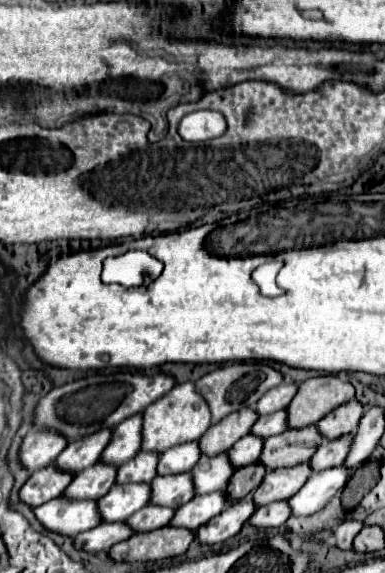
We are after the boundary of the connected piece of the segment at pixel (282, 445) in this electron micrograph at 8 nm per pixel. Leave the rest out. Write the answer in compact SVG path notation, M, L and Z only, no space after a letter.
M315 425L303 429L287 429L263 443L263 455L259 455L259 463L271 471L307 463L321 441L323 437Z

